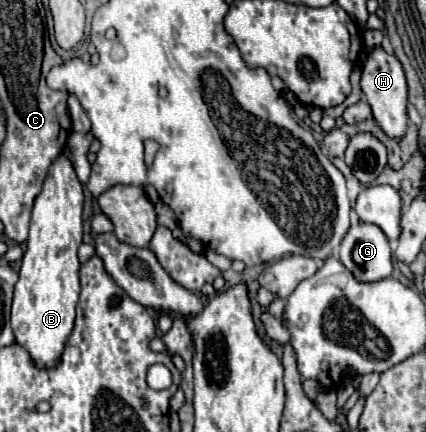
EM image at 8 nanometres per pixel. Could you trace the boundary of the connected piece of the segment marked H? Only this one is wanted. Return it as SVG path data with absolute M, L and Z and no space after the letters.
M376 47L370 55L368 61L362 69L362 81L360 81L362 93L368 101L368 105L372 107L372 115L376 119L376 123L382 127L382 131L390 137L390 139L402 139L406 133L406 103L408 103L408 85L406 85L406 77L404 77L404 69L400 65L400 61L394 55L388 55L382 47Z

